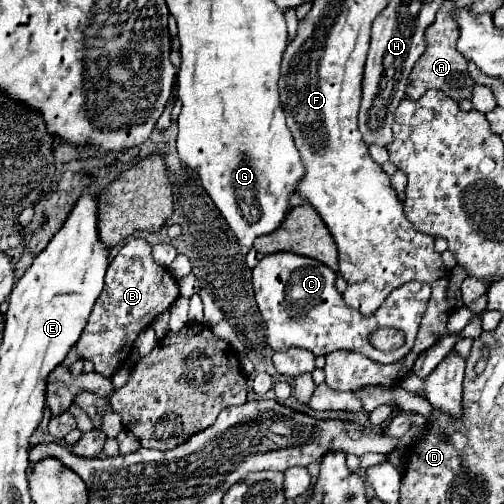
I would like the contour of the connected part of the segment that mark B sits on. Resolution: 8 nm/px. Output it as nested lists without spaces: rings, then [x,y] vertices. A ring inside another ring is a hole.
[[[142,237],[130,239],[108,265],[104,291],[96,299],[90,319],[78,343],[74,345],[78,357],[92,361],[94,371],[106,377],[114,375],[114,371],[128,361],[134,339],[146,327],[150,327],[152,321],[178,299],[178,295],[178,281],[170,275],[166,267],[154,263],[152,245]]]

